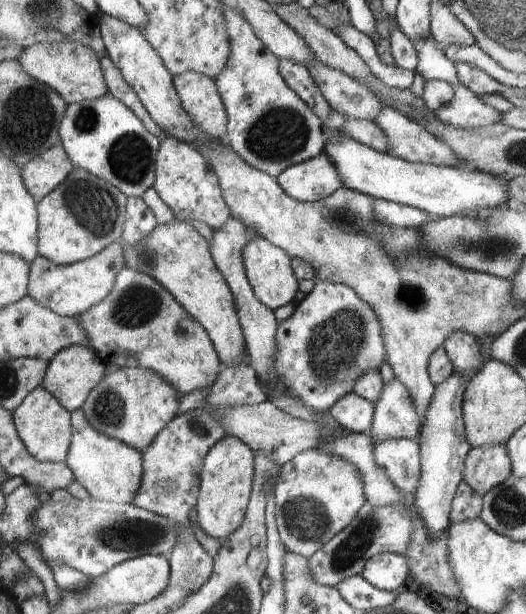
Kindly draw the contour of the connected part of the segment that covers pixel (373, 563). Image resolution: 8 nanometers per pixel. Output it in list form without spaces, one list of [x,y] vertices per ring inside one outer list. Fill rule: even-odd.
[[[386,552],[366,563],[361,576],[373,586],[384,590],[389,596],[393,589],[408,582],[410,572],[404,555],[399,556],[398,554]]]

